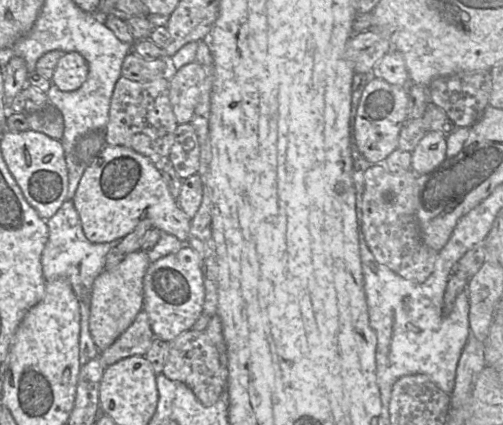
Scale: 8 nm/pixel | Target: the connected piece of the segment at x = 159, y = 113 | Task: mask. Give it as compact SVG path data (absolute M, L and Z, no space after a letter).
M168 74L153 80L134 81L121 76L111 97L109 119L104 128L107 145L133 149L162 171L170 163L169 152L178 125L169 99Z

